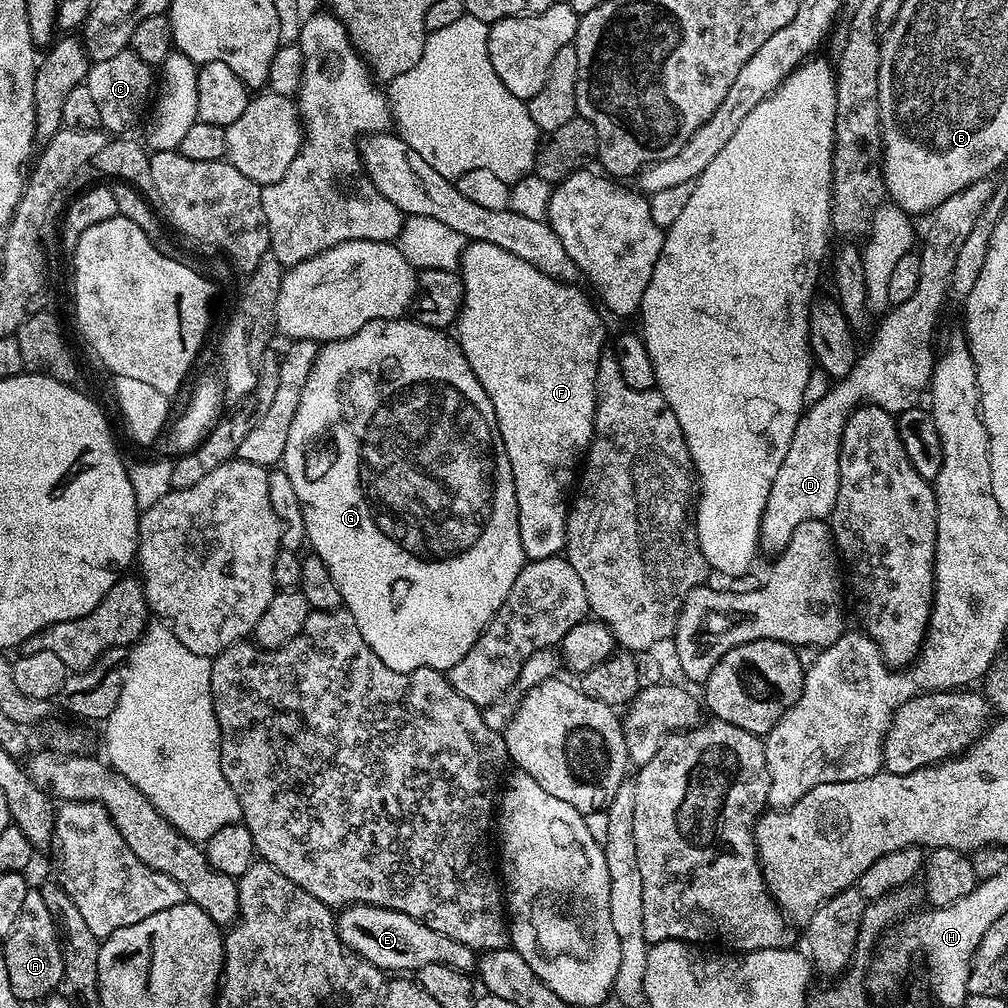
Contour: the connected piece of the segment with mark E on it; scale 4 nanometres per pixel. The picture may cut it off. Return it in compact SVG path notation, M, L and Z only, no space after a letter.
M369 904L347 905L336 916L336 932L350 951L388 974L408 974L411 968L413 971L431 964L445 964L459 972L471 973L478 964L477 953L470 946L454 942L454 938L430 930L430 926L420 920L389 908L375 908Z

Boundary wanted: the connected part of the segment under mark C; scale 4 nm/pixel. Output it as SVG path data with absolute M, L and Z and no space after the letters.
M125 50L114 54L114 58L106 58L106 62L95 62L89 67L86 83L90 94L98 105L100 128L112 134L124 134L145 115L154 96L153 65L142 62L138 54Z

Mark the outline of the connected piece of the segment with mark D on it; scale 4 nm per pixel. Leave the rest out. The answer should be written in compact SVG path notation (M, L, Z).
M991 179L979 180L966 190L946 198L931 213L932 225L924 236L924 245L919 245L920 273L918 274L918 286L911 298L906 302L889 307L884 317L879 317L874 331L871 333L872 341L868 349L861 351L854 362L854 370L844 380L835 381L829 387L818 402L808 404L800 414L800 421L794 430L794 438L790 438L790 450L786 450L786 458L782 458L782 466L778 466L778 474L770 486L770 498L766 498L766 510L762 514L760 523L759 547L764 548L771 554L783 552L790 542L797 526L802 522L811 520L824 520L831 517L836 499L838 498L838 482L840 481L840 451L842 450L842 438L846 430L846 422L852 411L862 404L876 404L879 408L885 408L887 412L899 414L917 407L921 403L920 395L929 391L932 382L932 368L936 365L937 349L932 349L932 339L936 336L936 323L940 320L940 310L948 300L948 287L950 286L950 274L954 270L954 262L958 262L958 250L962 242L970 234L974 222L978 222L978 214L982 214L984 204L990 202L992 189Z

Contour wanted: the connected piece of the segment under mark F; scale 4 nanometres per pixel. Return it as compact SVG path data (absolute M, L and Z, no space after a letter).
M478 240L471 241L465 247L463 256L460 257L458 271L460 281L464 284L464 301L454 325L454 336L459 343L462 354L466 354L466 362L470 362L470 370L474 370L474 378L478 378L478 382L482 382L482 390L486 390L486 398L490 398L490 406L494 406L494 418L498 422L498 430L502 434L502 442L506 446L506 454L510 458L510 470L514 474L514 494L518 498L518 526L522 534L522 550L528 560L559 556L564 552L570 493L578 480L578 465L581 463L582 453L592 443L592 435L594 434L596 379L598 378L600 357L606 352L606 348L604 348L604 320L596 313L597 305L595 303L592 305L576 289L576 286L547 276L538 266L534 266L526 258L512 254L510 250L504 250L502 246L494 246L490 242Z

